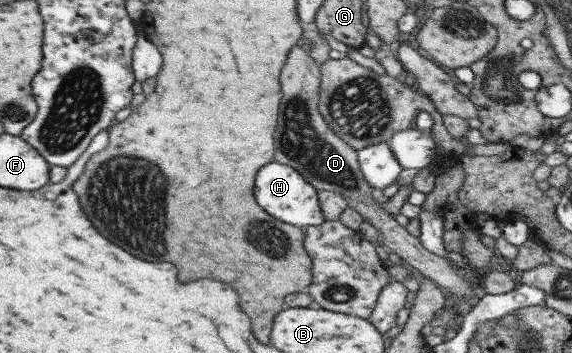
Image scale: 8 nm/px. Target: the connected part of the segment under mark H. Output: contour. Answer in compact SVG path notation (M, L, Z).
M281 163L266 165L260 171L260 177L256 179L256 199L274 217L301 228L322 225L328 220L319 201L319 190L291 165Z

